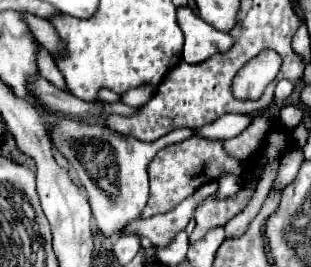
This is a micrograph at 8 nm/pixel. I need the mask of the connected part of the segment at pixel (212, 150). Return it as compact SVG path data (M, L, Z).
M192 136L184 142L178 144L170 144L166 148L162 148L156 158L152 160L152 164L148 166L148 174L150 174L150 198L148 204L142 212L142 218L150 218L156 214L164 214L174 210L182 200L186 200L190 194L194 194L200 186L218 180L224 174L234 174L234 176L242 176L244 172L244 164L236 158L232 158L226 150L224 150L224 142L222 140L208 140L202 136Z

